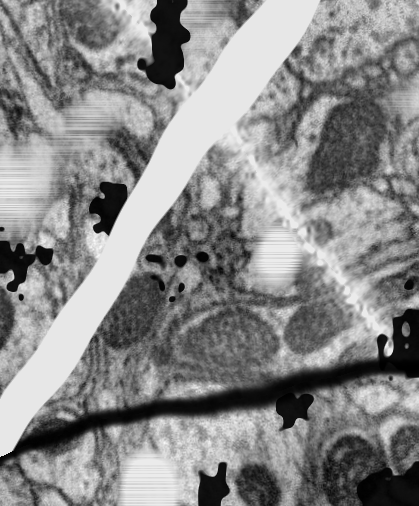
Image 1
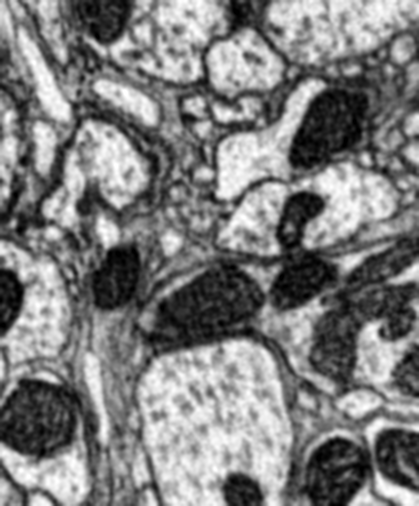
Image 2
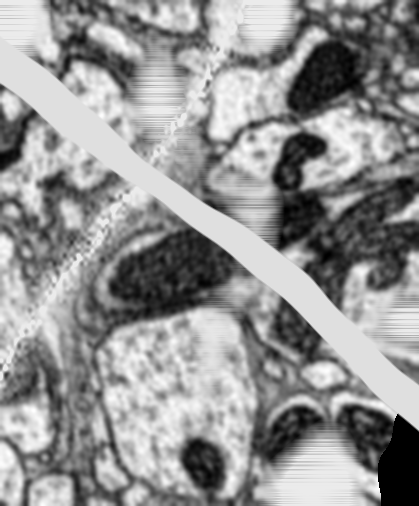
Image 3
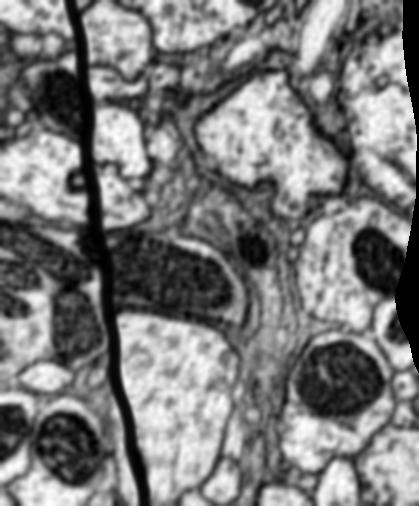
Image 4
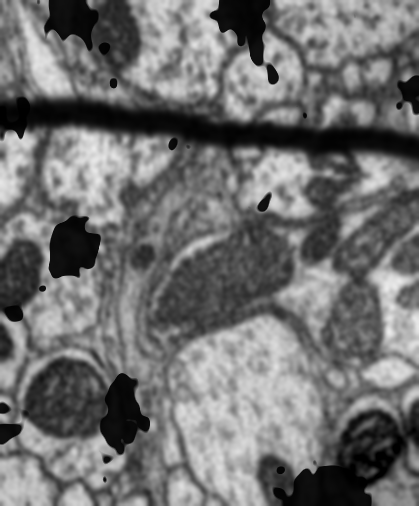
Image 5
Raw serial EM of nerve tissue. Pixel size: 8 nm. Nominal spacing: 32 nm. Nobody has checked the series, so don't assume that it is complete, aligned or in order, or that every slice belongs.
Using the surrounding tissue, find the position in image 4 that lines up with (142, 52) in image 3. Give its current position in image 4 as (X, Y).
(210, 70)

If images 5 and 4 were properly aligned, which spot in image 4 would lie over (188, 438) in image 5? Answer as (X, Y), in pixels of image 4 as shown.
(215, 433)

